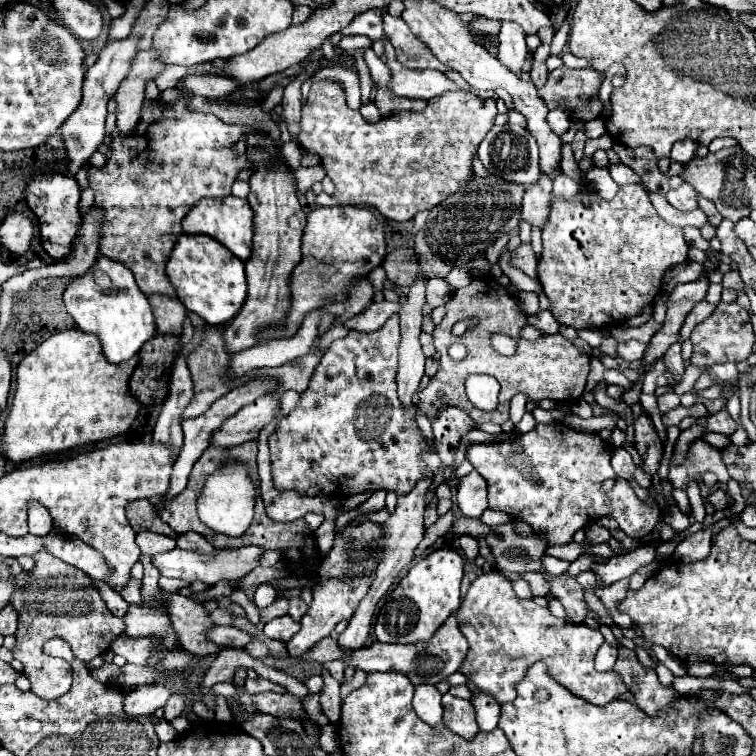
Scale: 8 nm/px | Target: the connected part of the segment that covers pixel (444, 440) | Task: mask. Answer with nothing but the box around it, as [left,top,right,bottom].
[432,406,474,466]

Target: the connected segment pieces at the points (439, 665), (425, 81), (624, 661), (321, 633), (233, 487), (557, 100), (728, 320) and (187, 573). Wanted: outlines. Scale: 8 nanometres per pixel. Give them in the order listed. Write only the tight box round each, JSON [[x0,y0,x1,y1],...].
[[352,614,468,686],[383,37,462,100],[614,646,678,716],[286,576,372,656],[198,462,256,536],[538,66,602,122],[690,302,754,368],[152,546,262,586]]

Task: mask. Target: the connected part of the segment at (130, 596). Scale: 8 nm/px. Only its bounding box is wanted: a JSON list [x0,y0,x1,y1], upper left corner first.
[122,580,142,604]

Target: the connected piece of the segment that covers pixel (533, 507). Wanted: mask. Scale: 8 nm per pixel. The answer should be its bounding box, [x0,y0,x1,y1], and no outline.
[466,422,660,544]

